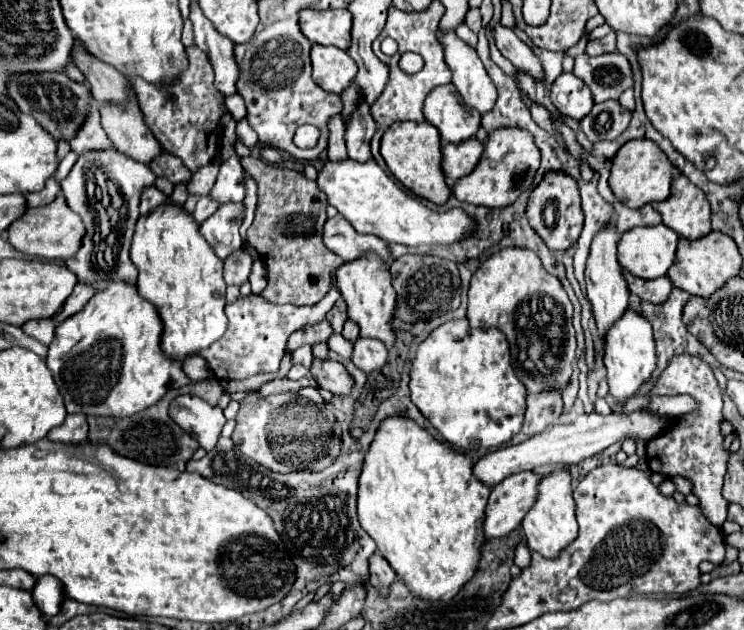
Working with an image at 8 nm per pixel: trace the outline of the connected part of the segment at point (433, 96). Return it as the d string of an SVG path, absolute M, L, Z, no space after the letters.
M452 83L434 87L428 93L424 101L424 117L440 131L444 143L460 143L474 137L482 119L462 103Z

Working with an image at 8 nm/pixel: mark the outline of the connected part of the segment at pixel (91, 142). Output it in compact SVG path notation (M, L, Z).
M94 101L94 115L90 115L88 127L82 127L82 131L78 133L78 139L74 139L74 143L70 147L72 147L72 151L76 155L82 155L86 151L104 151L104 149L112 147L112 141L102 131L100 115L98 115L98 103L96 101Z

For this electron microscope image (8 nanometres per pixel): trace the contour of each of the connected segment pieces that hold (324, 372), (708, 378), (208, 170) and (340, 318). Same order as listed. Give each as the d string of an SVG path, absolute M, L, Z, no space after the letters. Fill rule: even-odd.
M314 361L310 369L314 381L318 387L334 393L334 395L350 395L354 387L352 375L346 371L346 367L338 361Z
M678 355L674 357L662 377L658 379L656 387L650 391L652 395L682 395L688 393L698 401L698 409L684 415L674 427L676 431L666 431L666 435L658 435L658 439L650 439L646 445L646 459L648 467L654 473L660 473L664 477L682 475L688 477L694 485L692 493L700 499L702 513L722 527L726 521L726 509L728 501L722 497L722 479L726 475L726 463L728 463L728 451L722 447L722 433L720 433L720 421L722 417L722 395L716 383L716 377L712 369L702 363L700 359L692 355Z
M212 163L210 167L204 167L202 171L194 173L190 183L188 183L188 193L190 195L204 195L210 193L210 187L214 185L214 179L218 175L218 163Z
M338 299L338 303L334 303L330 313L326 315L326 321L332 325L334 333L342 333L342 327L344 327L346 319L348 319L348 315L346 315L346 303L344 303L344 299Z

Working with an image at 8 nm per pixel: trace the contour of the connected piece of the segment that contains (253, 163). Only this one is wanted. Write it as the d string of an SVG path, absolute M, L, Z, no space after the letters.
M244 157L244 167L250 171L258 185L258 207L248 241L260 253L268 267L268 285L262 297L268 303L284 305L314 305L330 289L330 273L342 265L338 255L328 251L322 243L322 227L326 223L326 195L318 189L316 181L306 179L292 169L266 165L256 157Z

